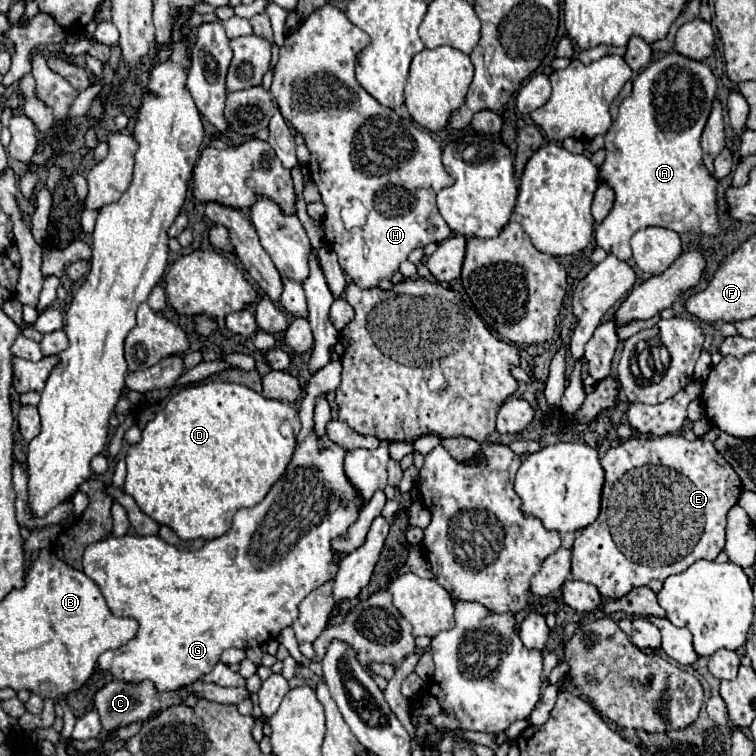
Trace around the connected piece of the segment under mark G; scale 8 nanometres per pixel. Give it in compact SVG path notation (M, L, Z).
M311 432L305 440L297 442L295 454L293 454L293 458L291 458L291 462L287 466L287 472L273 484L269 494L257 506L253 506L253 508L241 508L235 514L235 518L233 518L231 530L225 536L221 536L221 538L205 542L199 550L179 550L177 546L167 544L159 536L137 536L137 534L125 534L121 538L107 536L107 538L87 546L87 550L83 554L83 572L101 588L101 592L103 592L103 596L107 600L107 606L111 608L111 612L115 616L129 616L129 618L135 618L139 622L137 636L133 640L129 640L127 644L119 646L117 650L107 650L105 654L101 654L99 662L97 662L97 668L105 670L105 672L111 672L113 678L125 680L125 682L151 680L159 692L163 692L163 690L177 690L177 688L181 688L185 684L191 684L191 682L203 678L205 674L209 674L213 670L213 666L219 662L219 656L221 656L223 650L227 650L227 648L241 648L241 650L245 650L247 646L261 646L261 644L277 638L283 628L291 626L293 620L297 618L297 606L299 606L299 602L309 592L313 592L315 588L323 586L325 582L329 582L329 580L333 580L337 576L339 562L347 556L347 552L337 552L333 548L333 540L335 538L345 538L349 526L357 522L361 510L365 508L363 498L359 496L357 488L349 482L349 478L347 478L347 474L343 470L345 454L347 452L343 448L339 448L335 442L331 442L327 434L325 436L317 436L315 432Z

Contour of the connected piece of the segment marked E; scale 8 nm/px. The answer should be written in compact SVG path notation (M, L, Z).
M681 434L629 438L615 448L609 448L601 466L605 470L601 514L591 526L583 528L573 542L573 580L595 584L603 598L619 600L639 586L659 592L667 576L681 574L701 558L715 560L723 550L727 512L741 494L741 480L737 480L733 468L729 468L727 460L715 452L709 440L697 438L689 442Z

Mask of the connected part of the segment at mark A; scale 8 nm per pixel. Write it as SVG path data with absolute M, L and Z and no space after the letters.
M669 52L663 58L651 62L633 82L633 92L619 106L619 116L611 130L605 134L605 162L599 168L599 180L615 190L615 206L609 216L597 226L597 246L607 254L615 254L619 260L631 258L629 238L639 228L663 226L679 234L692 232L713 236L717 226L717 180L707 172L701 158L701 132L711 114L711 106L717 94L717 80L705 62L691 60L679 52Z

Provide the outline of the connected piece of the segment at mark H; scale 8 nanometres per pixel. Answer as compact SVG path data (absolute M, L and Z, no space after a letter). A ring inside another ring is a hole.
M325 4L303 20L297 32L291 32L285 38L271 86L271 94L281 108L281 114L299 134L303 134L311 152L309 174L327 208L323 222L325 242L335 250L347 278L361 288L373 288L379 280L391 278L411 250L451 236L449 226L435 206L435 196L441 188L453 184L453 178L441 164L441 148L431 134L379 104L355 80L357 54L367 44L369 36L351 24L341 8ZM351 208L355 208L355 220L343 220L343 212Z

